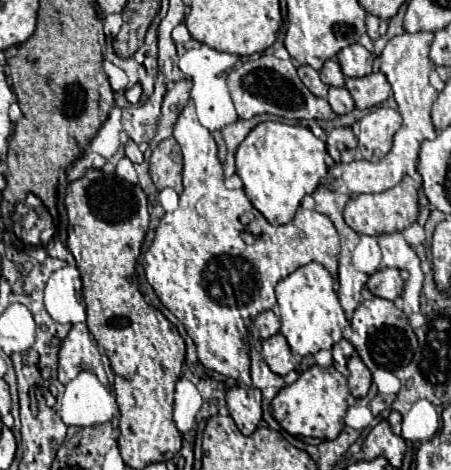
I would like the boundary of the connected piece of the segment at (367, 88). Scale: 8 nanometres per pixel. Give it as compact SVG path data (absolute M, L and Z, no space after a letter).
M372 72L362 78L346 78L346 90L352 94L356 108L360 110L374 108L392 94L392 88L382 72Z

